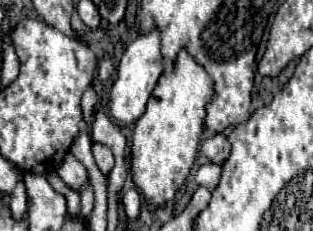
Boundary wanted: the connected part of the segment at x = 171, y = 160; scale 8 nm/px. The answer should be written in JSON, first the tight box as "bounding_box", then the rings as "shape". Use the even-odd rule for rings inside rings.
{"bounding_box":[130,48,214,208],"shape":[[[182,48],[174,60],[172,70],[164,70],[160,76],[158,86],[148,100],[146,112],[134,126],[130,172],[150,208],[158,208],[166,200],[174,198],[176,190],[184,184],[190,168],[194,166],[204,132],[206,104],[212,100],[212,96],[214,80],[192,58],[192,54]]]}

